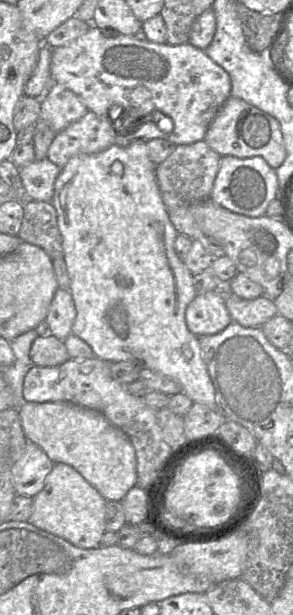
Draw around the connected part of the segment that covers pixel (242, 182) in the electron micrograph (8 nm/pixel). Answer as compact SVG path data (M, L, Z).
M222 156L210 198L234 213L255 218L266 214L269 204L277 197L277 189L276 170L263 158Z

